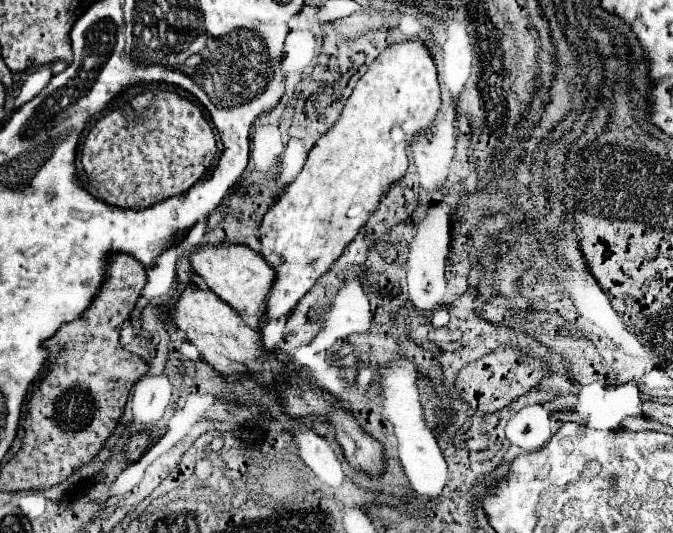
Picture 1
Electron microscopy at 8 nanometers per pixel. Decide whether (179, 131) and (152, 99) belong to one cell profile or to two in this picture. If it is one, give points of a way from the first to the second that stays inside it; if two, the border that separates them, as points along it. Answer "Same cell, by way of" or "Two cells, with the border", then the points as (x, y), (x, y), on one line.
Same cell, by way of (172, 131)

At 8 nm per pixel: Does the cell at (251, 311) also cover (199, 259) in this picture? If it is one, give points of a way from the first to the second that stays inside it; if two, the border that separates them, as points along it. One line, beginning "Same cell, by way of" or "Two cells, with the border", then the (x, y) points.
Same cell, by way of (231, 279), (211, 275)

